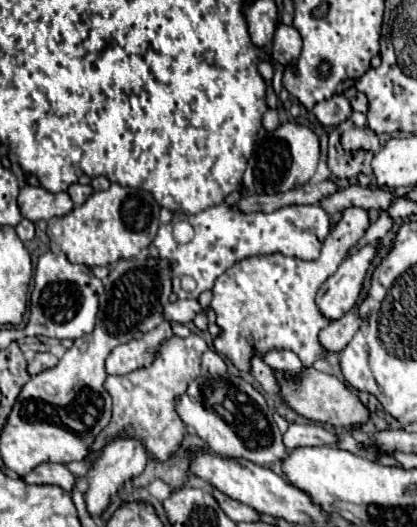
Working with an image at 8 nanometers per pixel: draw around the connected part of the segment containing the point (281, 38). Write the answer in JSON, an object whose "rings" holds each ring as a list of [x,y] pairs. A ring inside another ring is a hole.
{"rings":[[[280,23],[276,29],[276,35],[274,35],[272,57],[280,65],[288,65],[298,59],[300,51],[302,51],[302,43],[300,43],[300,33],[296,31],[296,27]]]}

